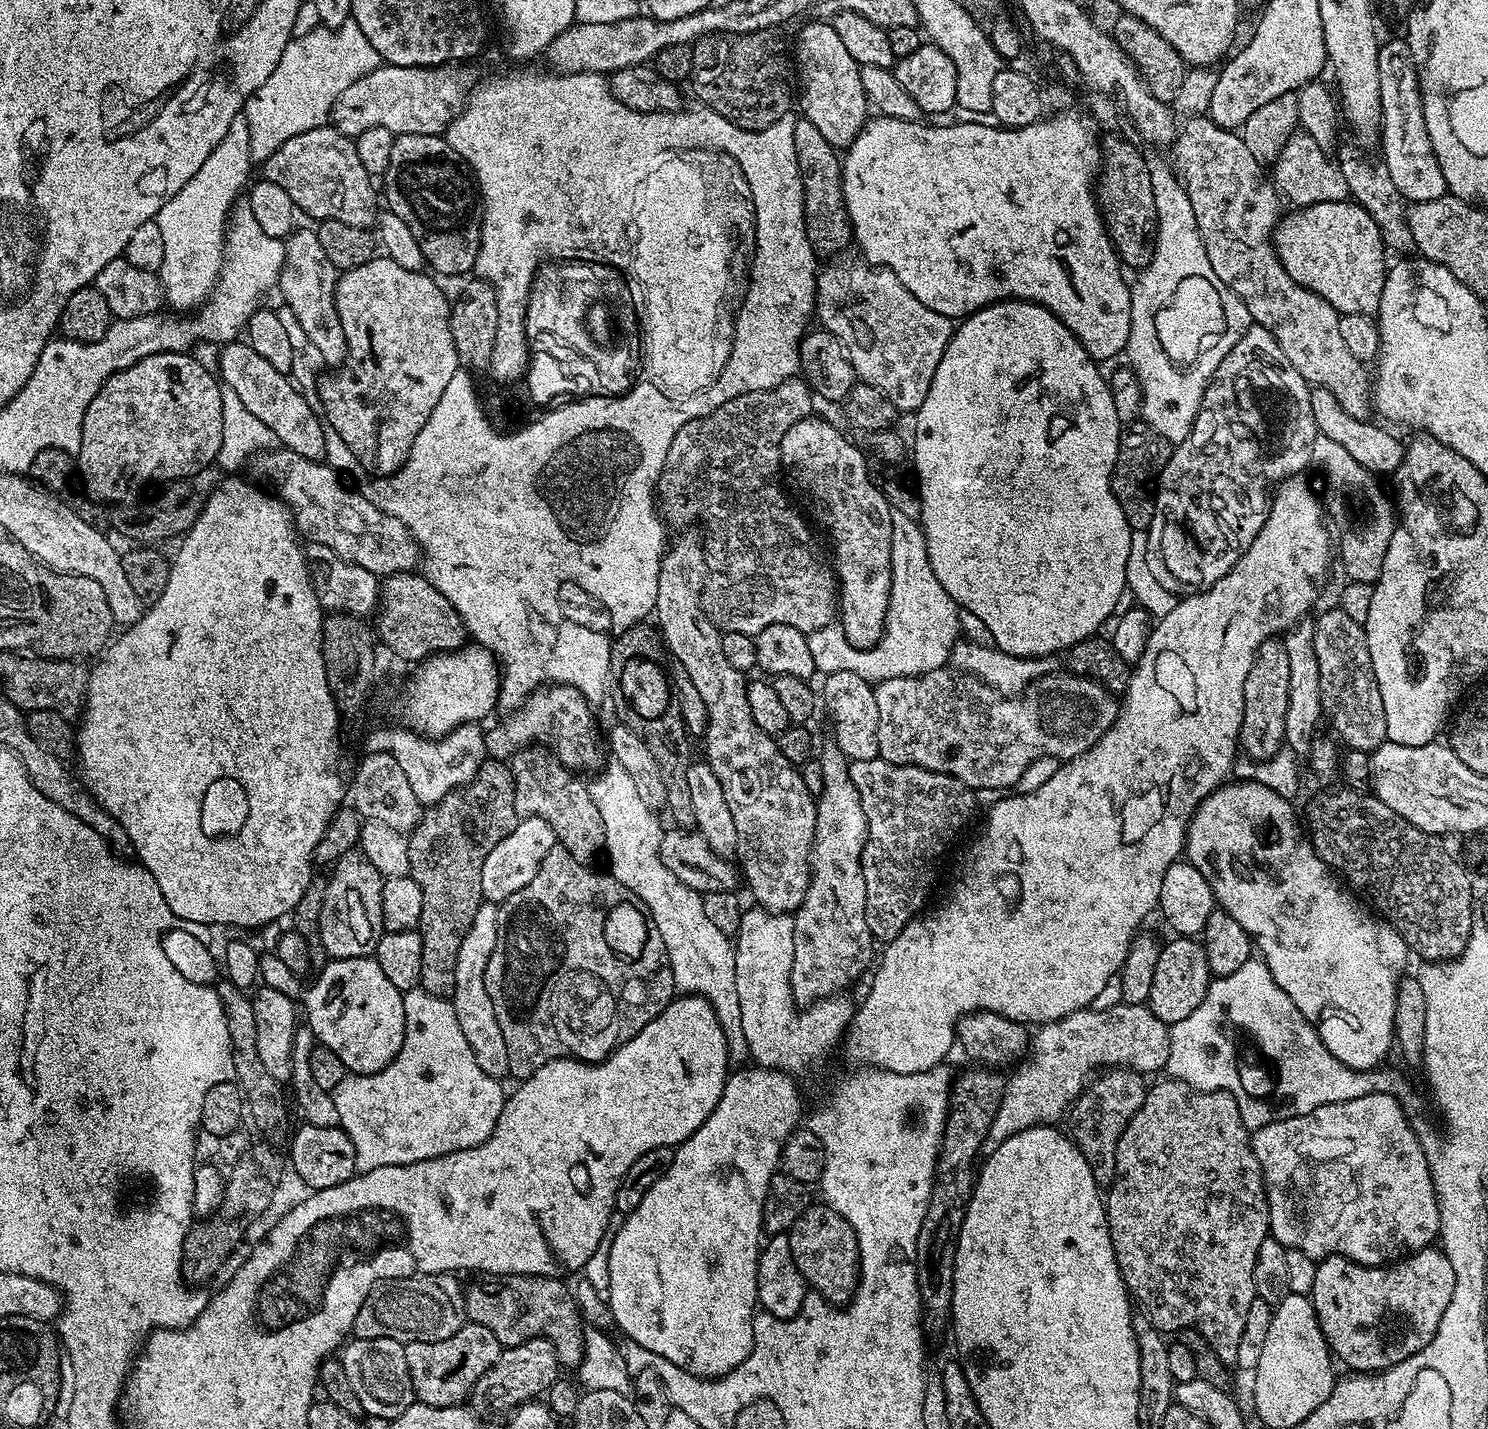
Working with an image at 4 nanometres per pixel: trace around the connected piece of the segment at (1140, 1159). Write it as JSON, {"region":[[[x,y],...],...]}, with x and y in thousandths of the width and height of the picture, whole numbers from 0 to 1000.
{"region":[[[782,754],[780,759],[777,759],[775,761],[774,759],[769,765],[769,770],[765,780],[759,782],[757,791],[754,791],[754,796],[751,796],[750,821],[743,834],[743,847],[746,866],[753,890],[755,892],[755,898],[759,903],[761,903],[761,909],[769,915],[768,916],[774,922],[774,927],[785,934],[797,929],[804,930],[813,939],[820,952],[824,956],[830,955],[833,937],[835,936],[835,929],[837,928],[837,919],[845,909],[843,883],[845,882],[847,871],[853,864],[852,838],[849,836],[849,822],[841,804],[839,790],[837,789],[835,785],[830,768],[825,764],[806,764],[790,754]]]}

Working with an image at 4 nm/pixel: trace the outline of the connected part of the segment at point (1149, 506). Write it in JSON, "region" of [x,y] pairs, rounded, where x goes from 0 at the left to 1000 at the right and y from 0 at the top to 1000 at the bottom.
{"region":[[[764,295],[757,297],[753,303],[750,328],[747,330],[747,345],[757,360],[757,365],[761,372],[771,372],[776,362],[780,330],[788,320],[788,311],[778,301]]]}

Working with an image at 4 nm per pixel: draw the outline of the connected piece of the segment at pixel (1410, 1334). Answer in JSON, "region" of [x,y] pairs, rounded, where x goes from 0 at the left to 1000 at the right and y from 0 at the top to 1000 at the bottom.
{"region":[[[960,872],[932,886],[911,885],[904,879],[891,879],[885,884],[880,909],[896,950],[900,954],[901,952],[907,955],[909,961],[923,961],[929,960],[959,942],[964,936],[966,925],[969,925],[969,920],[972,920],[972,914],[974,914],[976,906],[977,886],[974,886],[974,880],[972,880],[970,875]]]}

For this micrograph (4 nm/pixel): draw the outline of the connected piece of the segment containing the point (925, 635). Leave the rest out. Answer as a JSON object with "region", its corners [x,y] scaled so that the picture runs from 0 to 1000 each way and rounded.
{"region":[[[605,360],[599,362],[599,412],[597,419],[597,429],[594,436],[594,443],[587,453],[575,453],[569,446],[564,435],[552,438],[550,441],[542,443],[544,449],[544,458],[547,460],[549,471],[556,472],[563,469],[569,469],[571,472],[577,472],[577,474],[584,477],[591,477],[598,474],[612,474],[625,472],[628,469],[635,467],[637,461],[641,459],[640,453],[646,447],[644,430],[646,426],[638,418],[637,412],[628,404],[628,399],[625,396],[624,383],[621,376],[621,370],[615,363]]]}

